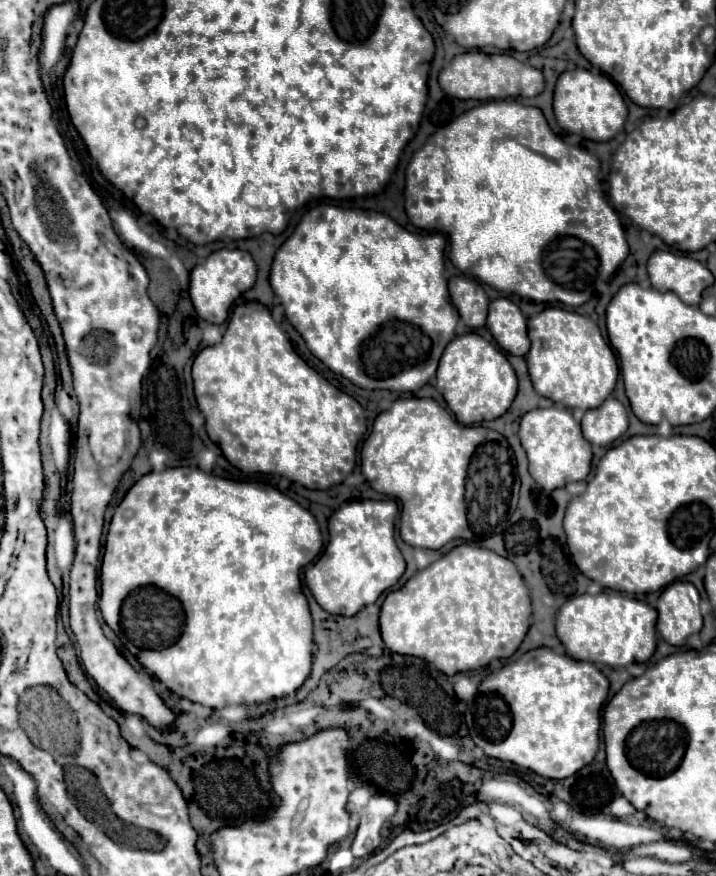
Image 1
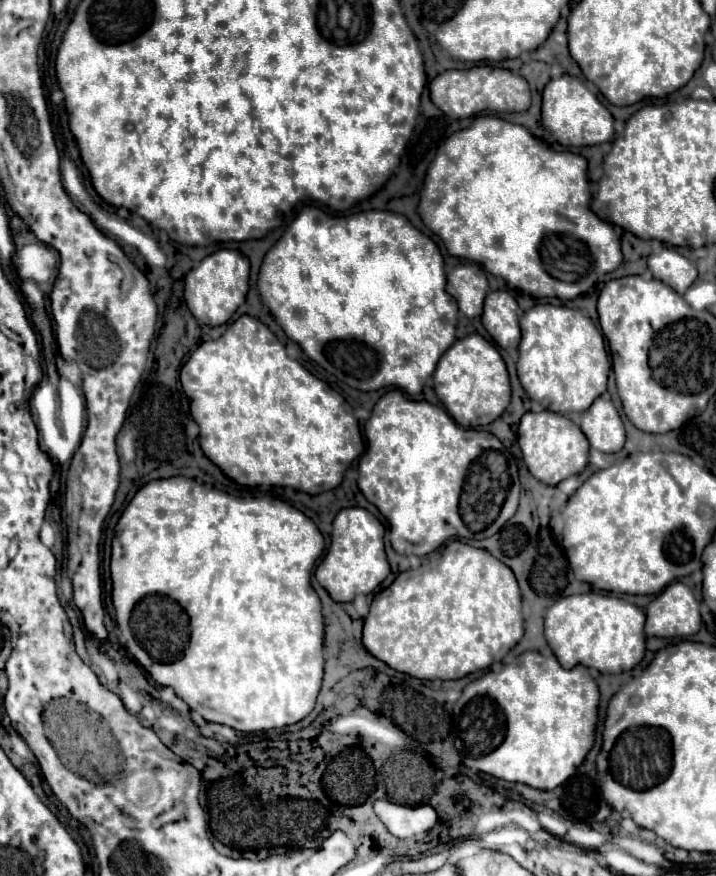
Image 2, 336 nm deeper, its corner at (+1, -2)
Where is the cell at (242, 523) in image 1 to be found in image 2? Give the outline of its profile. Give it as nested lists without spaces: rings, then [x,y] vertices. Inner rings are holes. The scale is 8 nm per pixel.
[[[183,476],[153,480],[135,494],[135,498],[129,502],[129,506],[125,508],[123,516],[119,518],[115,526],[115,538],[113,538],[113,550],[111,550],[111,578],[113,578],[111,598],[113,598],[117,624],[120,628],[121,645],[132,659],[137,660],[151,674],[151,678],[157,684],[173,688],[175,694],[191,710],[199,712],[209,722],[225,724],[239,732],[261,732],[261,730],[297,724],[315,708],[315,700],[323,680],[324,618],[321,616],[319,596],[311,588],[309,578],[311,578],[311,570],[314,569],[315,563],[324,551],[324,539],[321,532],[317,530],[317,526],[303,512],[295,510],[291,504],[283,500],[277,502],[268,495],[255,497],[249,491],[246,496],[236,497],[216,488],[200,485],[195,480],[189,480]]]

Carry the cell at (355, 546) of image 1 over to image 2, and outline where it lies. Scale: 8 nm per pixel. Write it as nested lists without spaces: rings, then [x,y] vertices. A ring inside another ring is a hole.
[[[345,508],[335,516],[331,548],[315,570],[317,582],[335,602],[351,602],[357,594],[369,594],[389,576],[391,570],[383,550],[383,534],[383,524],[365,508]]]

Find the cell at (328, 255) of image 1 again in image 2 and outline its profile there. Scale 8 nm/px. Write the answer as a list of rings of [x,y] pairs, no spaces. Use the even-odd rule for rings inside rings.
[[[315,206],[303,208],[303,212],[289,224],[283,238],[265,254],[265,272],[263,272],[263,264],[261,264],[257,288],[259,288],[261,300],[269,306],[275,322],[285,330],[285,334],[293,342],[297,342],[301,346],[301,350],[307,357],[313,362],[317,362],[319,366],[323,366],[329,374],[337,376],[339,380],[343,380],[345,384],[349,384],[351,388],[357,388],[357,390],[369,392],[369,390],[379,390],[383,386],[395,386],[409,396],[419,394],[423,390],[425,380],[433,374],[441,354],[455,340],[457,302],[455,302],[455,298],[451,298],[445,292],[444,259],[441,252],[437,250],[435,242],[429,236],[425,236],[423,232],[419,232],[405,216],[393,214],[387,210],[369,210],[369,212],[351,214],[351,216],[329,216],[327,212],[323,212],[321,208],[315,208]]]

